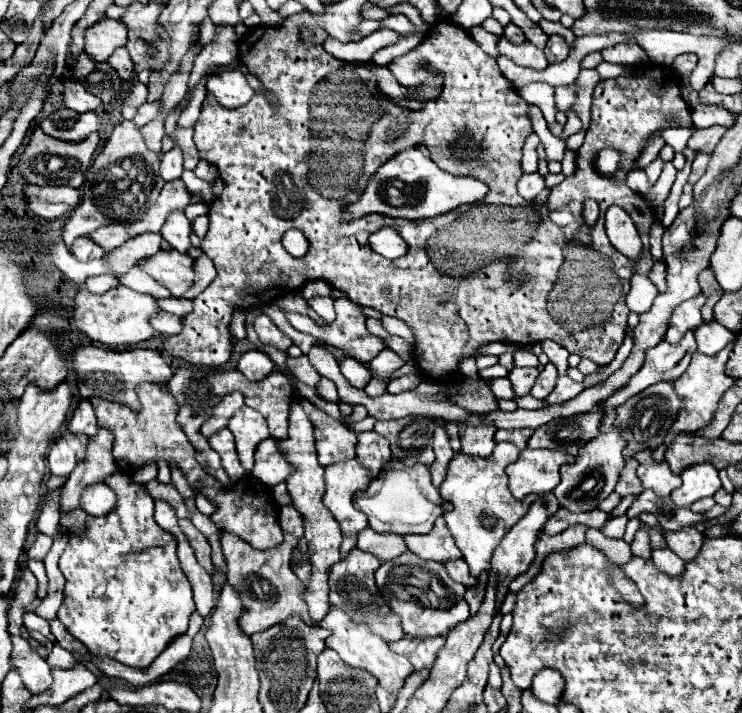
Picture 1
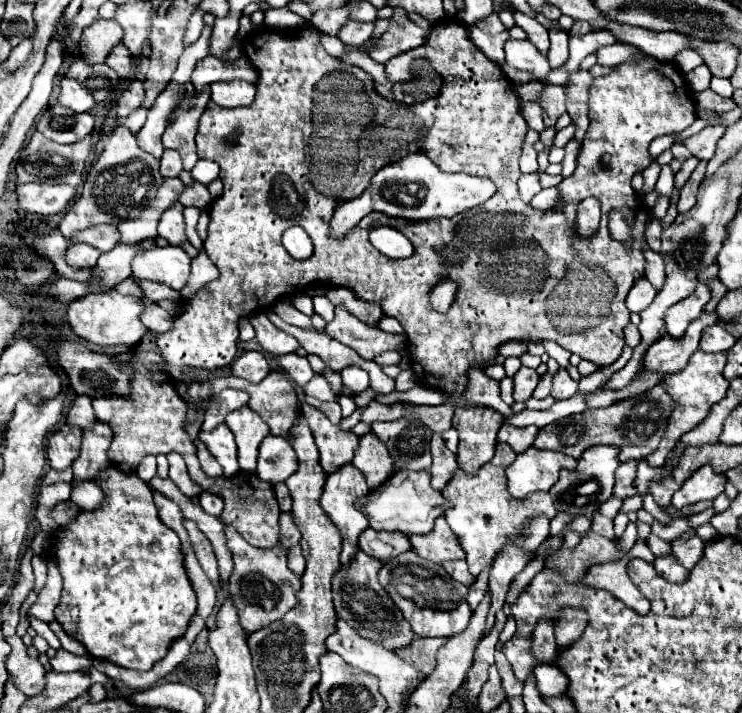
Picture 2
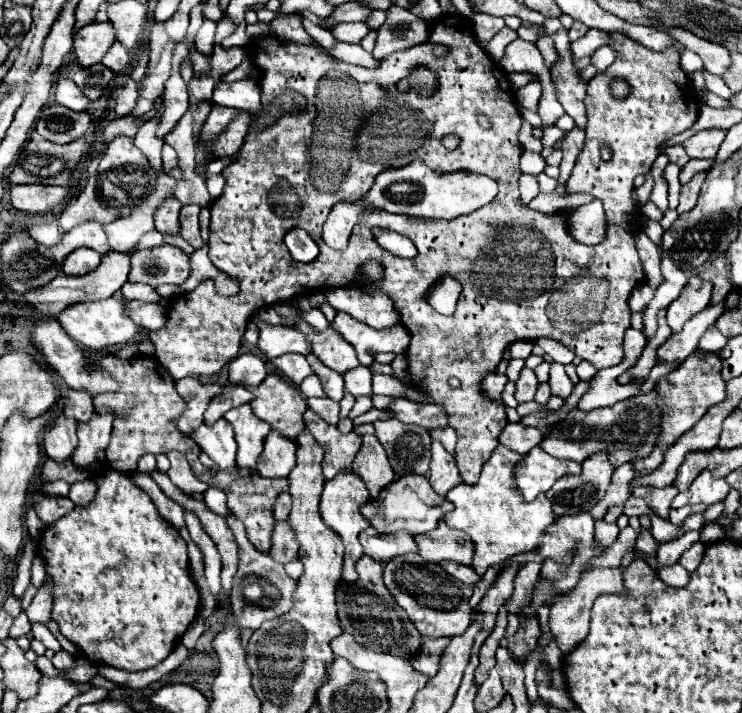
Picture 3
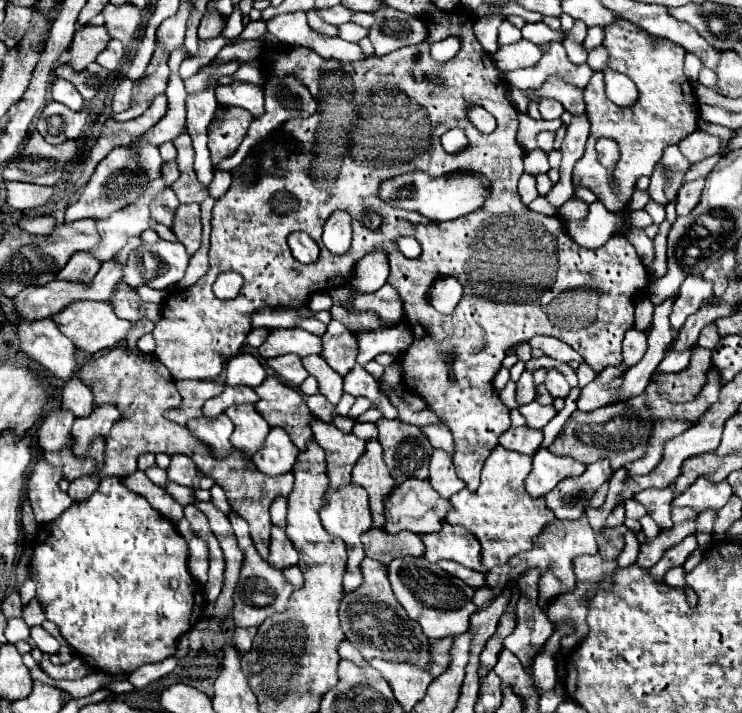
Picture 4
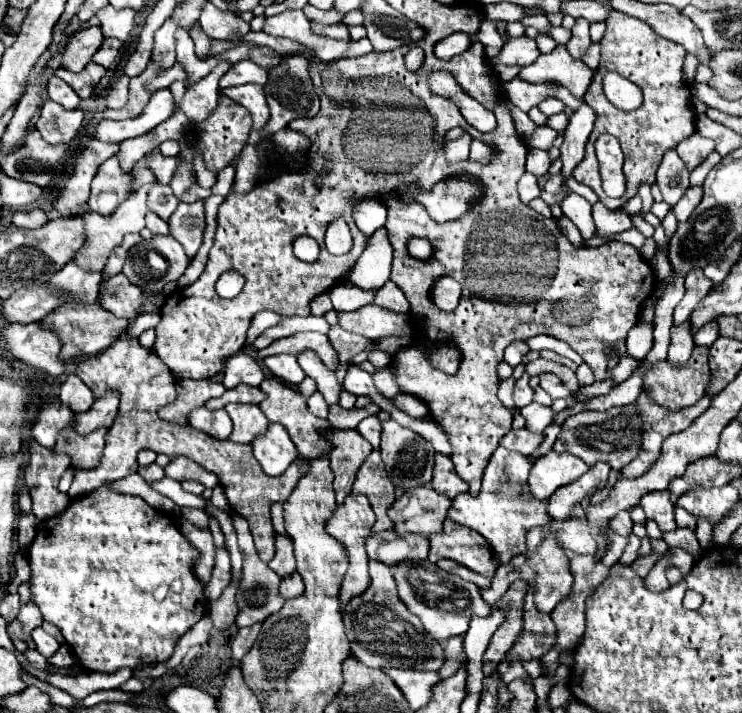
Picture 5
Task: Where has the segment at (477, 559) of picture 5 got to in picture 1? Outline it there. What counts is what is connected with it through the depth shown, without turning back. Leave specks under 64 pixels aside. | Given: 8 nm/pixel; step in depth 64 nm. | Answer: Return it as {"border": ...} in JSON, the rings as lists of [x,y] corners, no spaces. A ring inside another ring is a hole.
{"border":[[[438,518],[432,532],[424,536],[406,536],[404,538],[408,548],[418,554],[422,560],[434,560],[434,562],[446,562],[454,558],[462,558],[458,546],[452,540],[450,530],[446,528],[444,518]]]}

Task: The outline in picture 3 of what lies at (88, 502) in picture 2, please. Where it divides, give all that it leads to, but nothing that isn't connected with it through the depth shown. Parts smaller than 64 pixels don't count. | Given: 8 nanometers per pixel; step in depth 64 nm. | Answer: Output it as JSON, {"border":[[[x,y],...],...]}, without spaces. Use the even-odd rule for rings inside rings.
{"border":[[[85,479],[74,482],[70,486],[70,498],[74,500],[74,504],[78,506],[84,506],[86,502],[91,502],[94,499],[94,496],[97,491],[97,484],[92,479]]]}

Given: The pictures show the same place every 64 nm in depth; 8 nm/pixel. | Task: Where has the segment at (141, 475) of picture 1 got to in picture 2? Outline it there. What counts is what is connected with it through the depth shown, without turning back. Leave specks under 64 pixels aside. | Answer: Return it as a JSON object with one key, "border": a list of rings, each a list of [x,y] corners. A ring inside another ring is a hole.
{"border":[[[146,456],[146,458],[140,462],[136,474],[138,474],[138,478],[142,478],[144,482],[150,482],[152,476],[156,476],[156,456]]]}

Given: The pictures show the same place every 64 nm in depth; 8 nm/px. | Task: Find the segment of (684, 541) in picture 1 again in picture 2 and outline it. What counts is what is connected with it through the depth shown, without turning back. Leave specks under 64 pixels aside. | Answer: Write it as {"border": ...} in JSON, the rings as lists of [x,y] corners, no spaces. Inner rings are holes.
{"border":[[[692,536],[692,540],[686,540],[686,542],[682,542],[678,538],[672,542],[672,546],[674,546],[676,560],[688,570],[692,570],[698,564],[698,560],[702,558],[702,552],[704,552],[704,542],[698,536]]]}

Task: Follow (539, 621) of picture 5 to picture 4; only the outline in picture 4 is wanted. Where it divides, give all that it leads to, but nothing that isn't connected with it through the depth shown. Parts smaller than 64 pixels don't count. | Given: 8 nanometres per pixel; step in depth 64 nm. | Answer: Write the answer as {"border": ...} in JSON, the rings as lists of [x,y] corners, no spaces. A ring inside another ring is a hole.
{"border":[[[530,570],[528,576],[518,580],[520,598],[516,600],[518,626],[504,640],[504,647],[512,653],[519,653],[519,660],[524,668],[531,667],[539,647],[552,636],[554,624],[548,616],[542,616],[544,610],[538,608],[538,572]]]}

